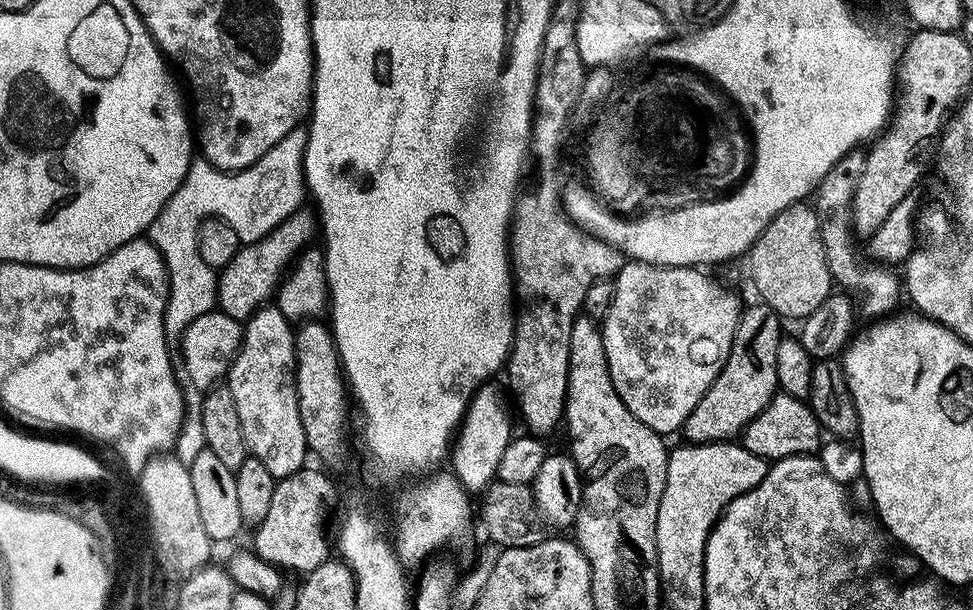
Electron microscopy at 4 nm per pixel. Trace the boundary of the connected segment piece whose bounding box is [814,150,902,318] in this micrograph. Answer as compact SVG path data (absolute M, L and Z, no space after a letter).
M853 150L849 152L848 155L841 158L840 161L837 162L837 164L835 164L834 166L830 166L830 170L822 178L822 182L820 183L819 188L817 188L814 193L814 207L816 211L820 213L820 233L822 234L822 242L824 243L824 249L826 250L826 262L830 266L830 274L832 275L833 281L835 281L835 283L839 285L839 287L841 284L842 287L849 288L849 290L852 292L857 292L857 294L860 295L860 304L862 307L864 307L865 314L868 316L872 316L868 318L876 318L876 317L879 317L881 314L891 313L893 309L895 309L892 307L894 307L895 304L899 302L900 296L902 300L902 280L901 280L901 277L897 275L897 273L895 276L895 274L891 272L891 270L893 270L891 267L881 266L879 263L876 263L876 262L868 262L870 264L864 264L865 257L862 255L862 252L861 252L862 257L860 257L859 250L856 249L854 245L852 245L852 238L854 239L854 216L852 211L856 202L856 190L857 188L860 187L862 170L864 169L865 166L866 166L866 155L863 151L860 152L860 150Z

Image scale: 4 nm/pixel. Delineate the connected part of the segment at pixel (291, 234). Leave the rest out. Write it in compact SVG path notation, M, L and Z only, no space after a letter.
M304 210L296 212L289 220L282 221L266 238L243 245L236 251L232 261L225 268L219 269L220 280L218 279L216 284L219 311L230 319L244 322L253 312L267 305L275 297L286 269L297 259L298 253L309 243L307 240L312 236L314 220L313 217L311 220L306 212Z

